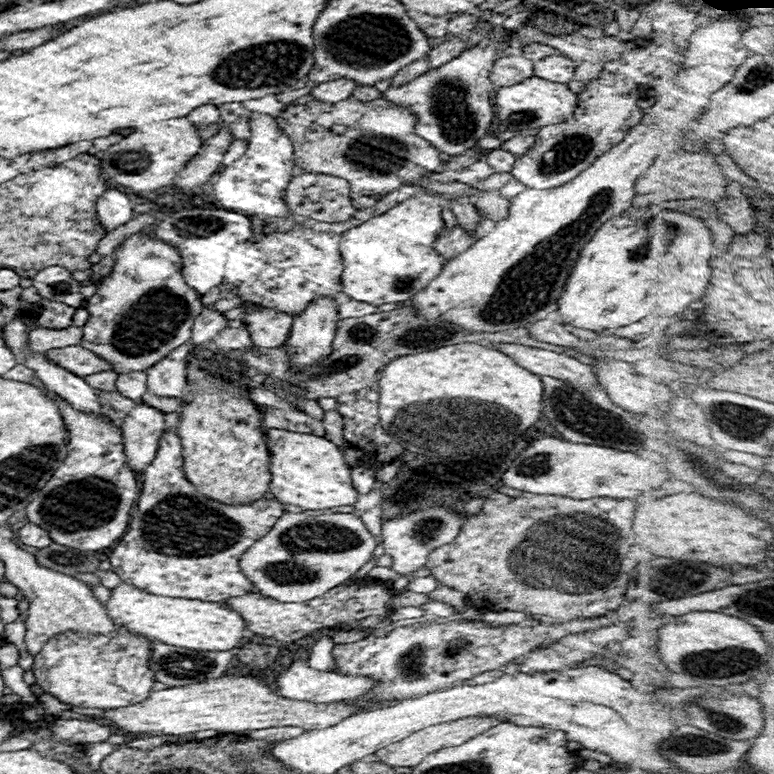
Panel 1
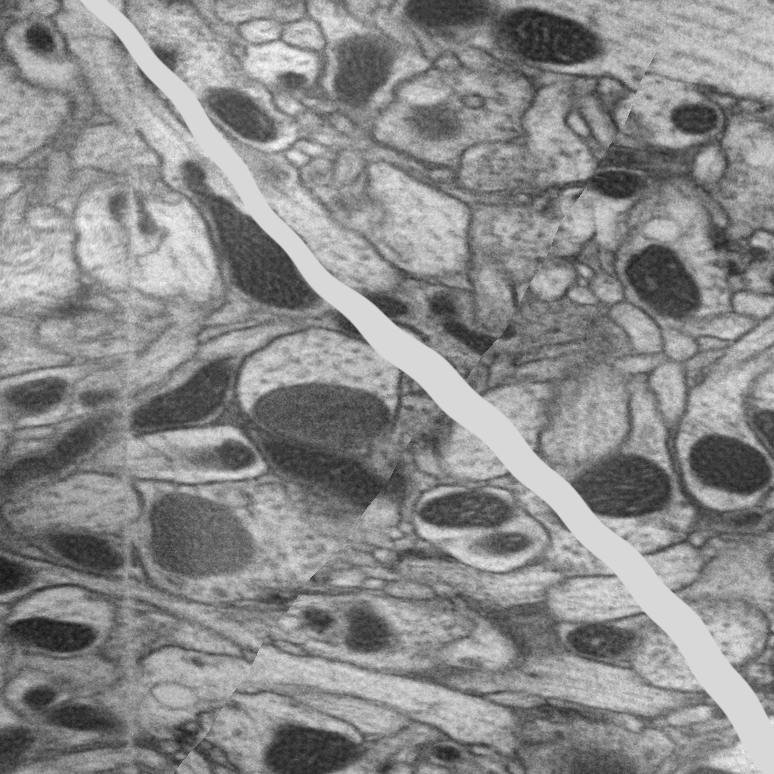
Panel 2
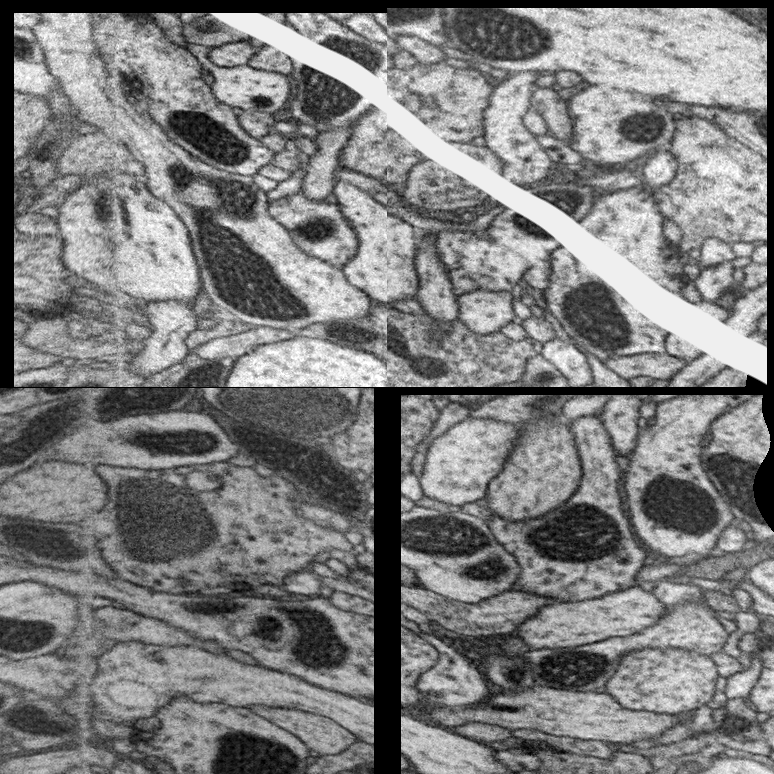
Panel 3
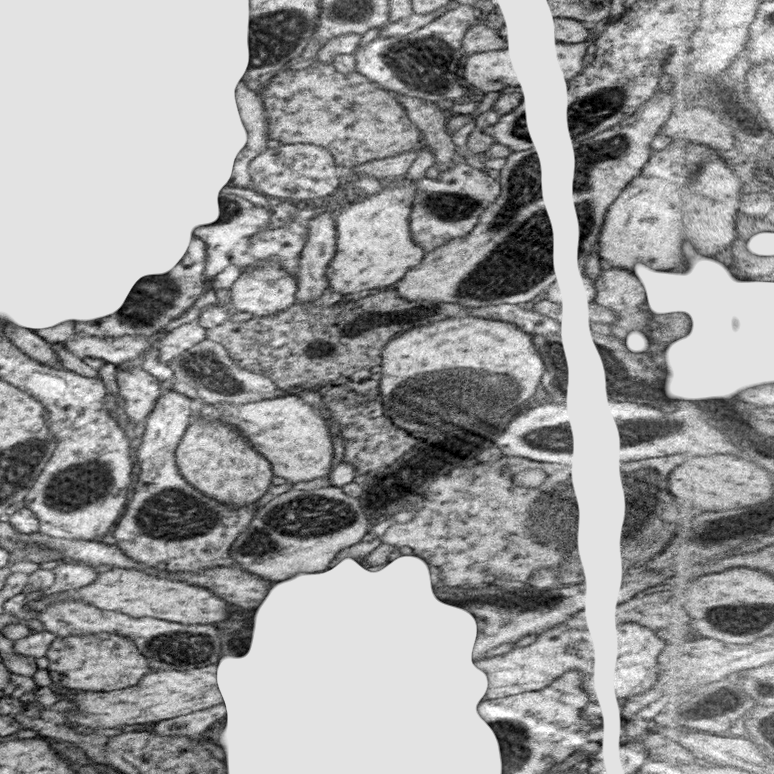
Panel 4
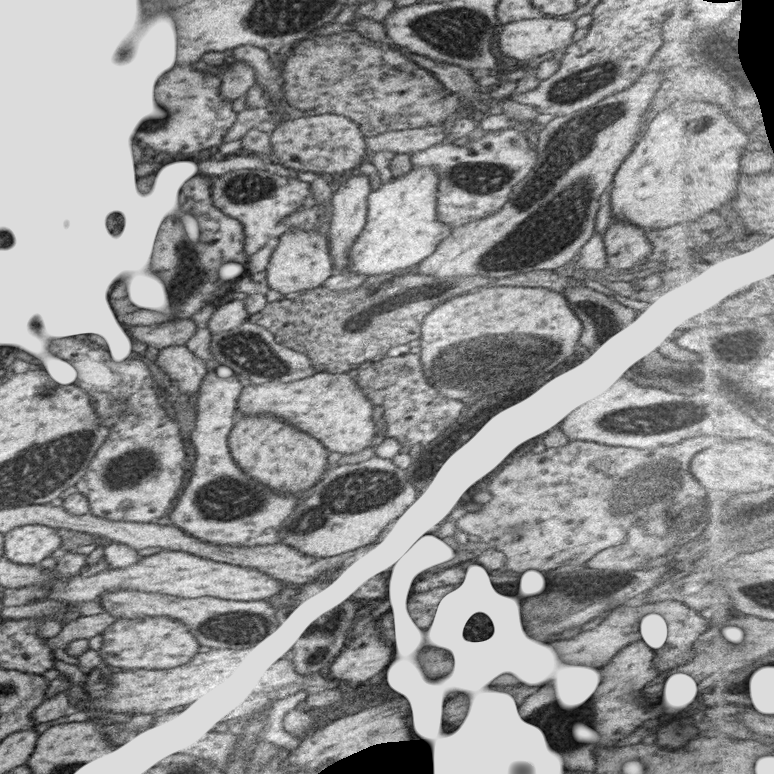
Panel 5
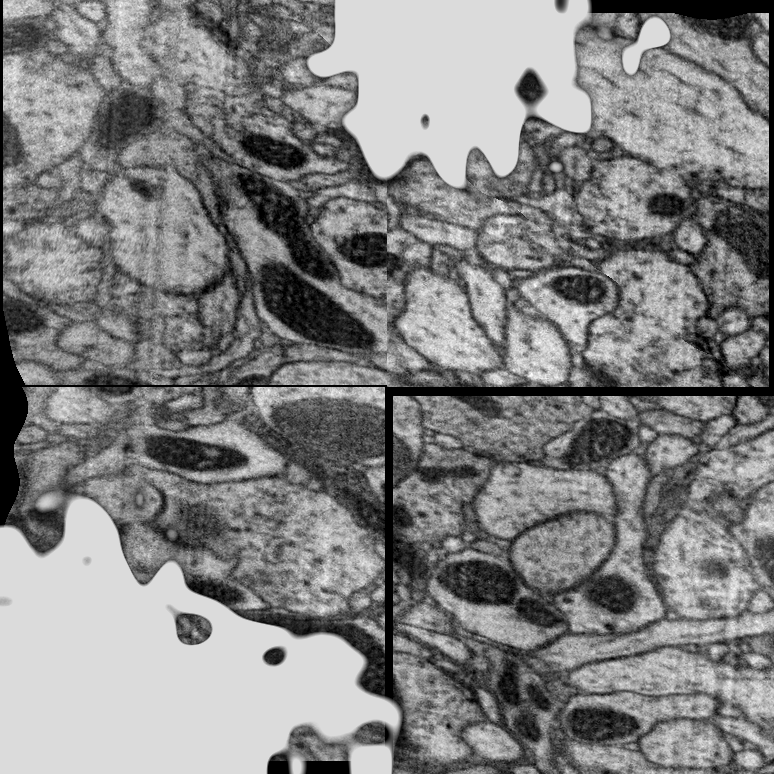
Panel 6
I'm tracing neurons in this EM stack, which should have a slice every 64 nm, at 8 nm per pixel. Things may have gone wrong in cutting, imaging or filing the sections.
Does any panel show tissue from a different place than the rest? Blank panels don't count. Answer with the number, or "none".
none

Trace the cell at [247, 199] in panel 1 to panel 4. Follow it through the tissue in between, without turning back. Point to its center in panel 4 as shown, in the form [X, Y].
[245, 107]

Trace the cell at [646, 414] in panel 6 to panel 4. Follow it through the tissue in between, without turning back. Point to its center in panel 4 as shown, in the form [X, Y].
[117, 350]

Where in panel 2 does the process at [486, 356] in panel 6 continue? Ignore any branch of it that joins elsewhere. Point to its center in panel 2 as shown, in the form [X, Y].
[427, 233]

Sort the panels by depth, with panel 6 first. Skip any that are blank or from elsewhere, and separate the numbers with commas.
6, 5, 4, 3, 2, 1

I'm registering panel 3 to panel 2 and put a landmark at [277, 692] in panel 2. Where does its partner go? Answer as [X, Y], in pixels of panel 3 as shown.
[228, 703]

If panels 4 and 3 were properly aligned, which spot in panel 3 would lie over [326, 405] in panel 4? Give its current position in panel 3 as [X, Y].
[438, 422]

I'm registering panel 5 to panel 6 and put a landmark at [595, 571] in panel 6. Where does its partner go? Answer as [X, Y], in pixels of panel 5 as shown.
[246, 481]

